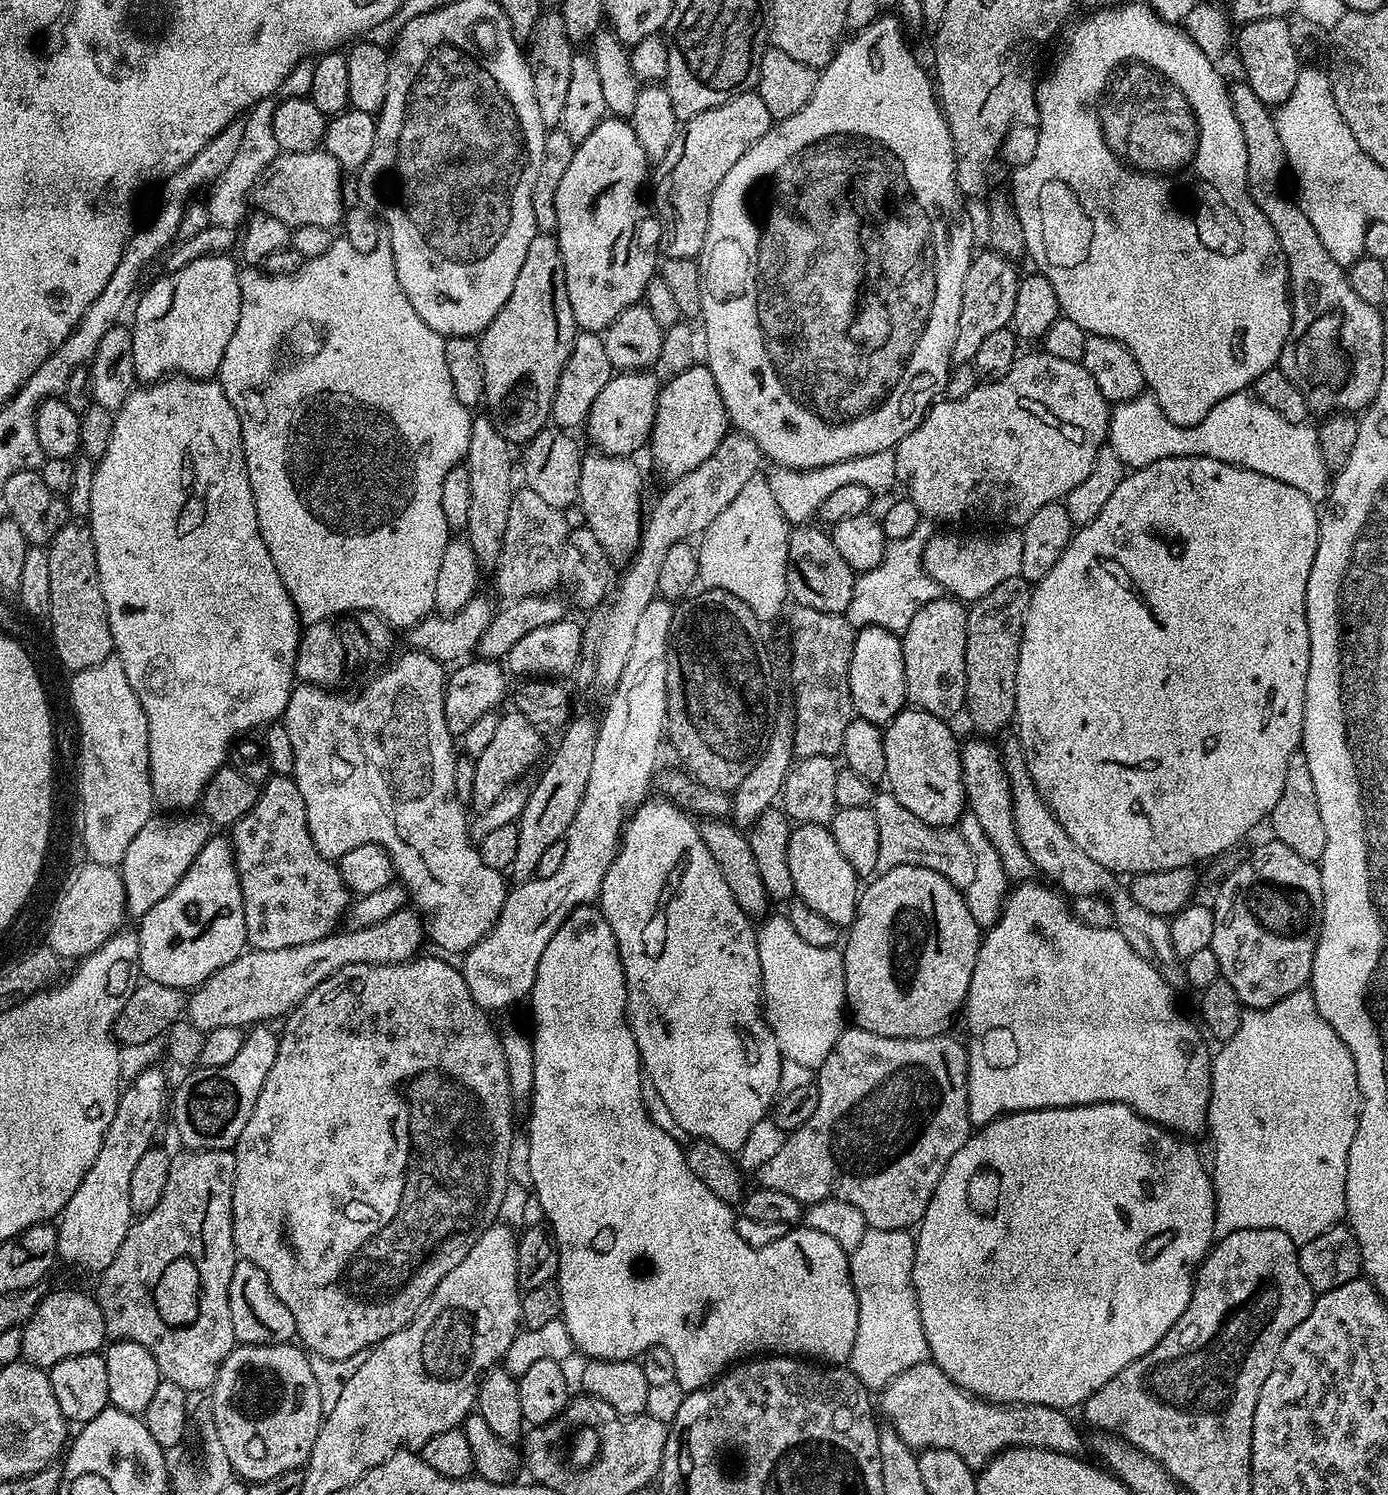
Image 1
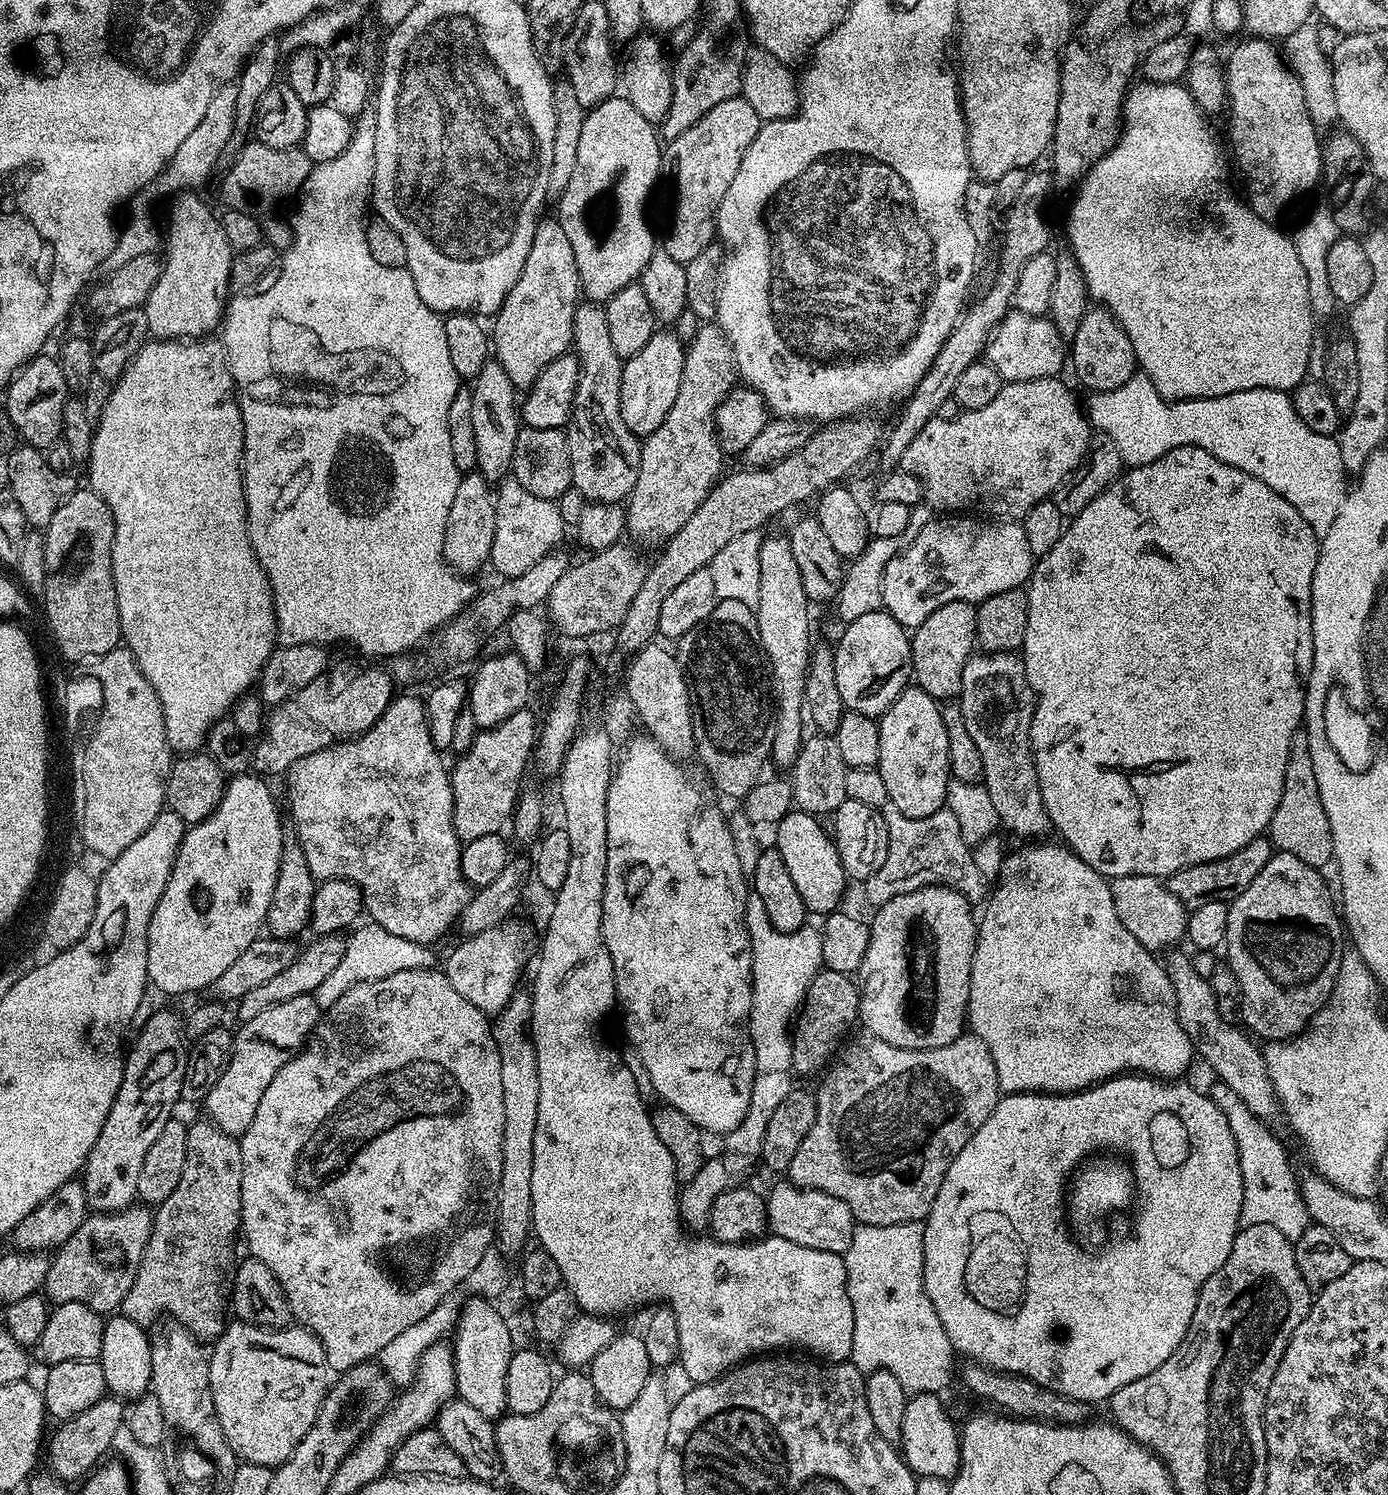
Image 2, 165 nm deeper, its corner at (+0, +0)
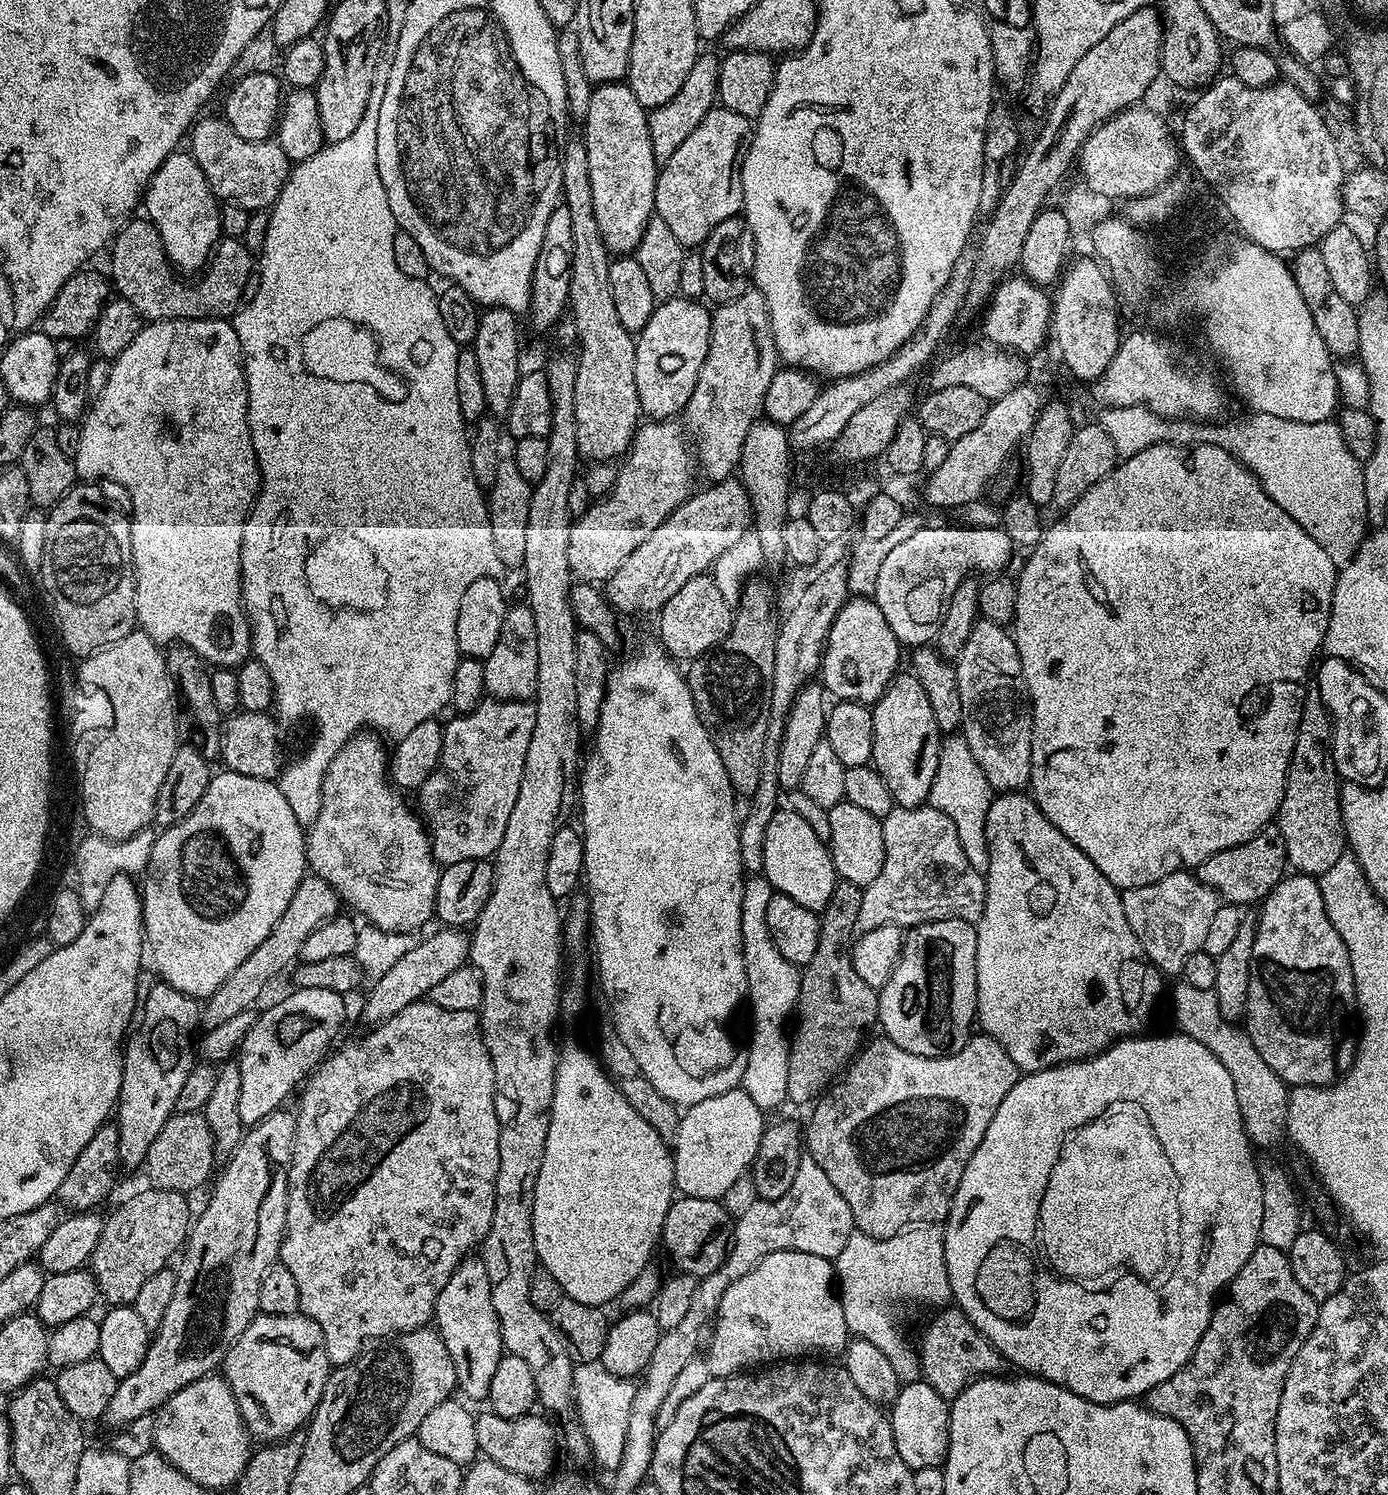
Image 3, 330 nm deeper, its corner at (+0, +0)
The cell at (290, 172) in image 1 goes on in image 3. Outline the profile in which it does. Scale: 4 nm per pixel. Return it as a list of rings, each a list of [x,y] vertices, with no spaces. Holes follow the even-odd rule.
[[[197,119],[190,129],[190,154],[198,162],[217,201],[237,204],[249,210],[268,210],[275,204],[288,180],[290,161],[275,139],[238,138],[227,120]]]

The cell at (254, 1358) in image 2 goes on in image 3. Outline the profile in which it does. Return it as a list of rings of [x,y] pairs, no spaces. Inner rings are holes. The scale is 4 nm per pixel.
[[[257,1314],[224,1356],[222,1375],[238,1402],[249,1437],[279,1442],[311,1421],[324,1393],[330,1365],[322,1330],[303,1314]]]

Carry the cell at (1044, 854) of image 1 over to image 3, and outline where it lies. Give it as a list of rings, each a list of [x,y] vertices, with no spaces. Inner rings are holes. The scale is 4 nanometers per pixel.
[[[977,619],[966,646],[962,646],[954,661],[958,678],[958,694],[962,698],[962,735],[970,746],[970,754],[978,758],[982,774],[997,793],[1018,792],[1032,783],[1032,710],[1026,695],[1020,659],[1016,653],[1015,639],[1007,627],[989,620]]]

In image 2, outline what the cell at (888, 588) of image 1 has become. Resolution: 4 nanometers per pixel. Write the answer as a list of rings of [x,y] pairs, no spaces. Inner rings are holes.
[[[923,502],[915,504],[910,508],[910,519],[900,533],[894,538],[878,538],[872,536],[869,539],[866,550],[862,550],[862,554],[858,554],[847,565],[844,573],[844,581],[837,594],[834,607],[836,612],[841,616],[844,624],[854,622],[854,618],[862,618],[862,614],[870,614],[877,611],[881,607],[883,598],[883,575],[886,571],[887,563],[899,552],[907,550],[912,542],[921,533],[922,528],[934,519],[934,510],[930,505]]]

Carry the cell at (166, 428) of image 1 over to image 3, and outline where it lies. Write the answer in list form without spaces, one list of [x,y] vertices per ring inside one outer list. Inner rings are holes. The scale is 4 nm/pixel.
[[[227,319],[222,320],[154,320],[145,323],[138,338],[111,361],[110,382],[106,390],[95,397],[90,411],[80,428],[78,454],[74,457],[76,475],[81,481],[96,482],[99,476],[113,480],[128,491],[132,503],[132,571],[136,573],[136,623],[139,631],[150,634],[161,646],[184,644],[200,655],[205,665],[220,670],[232,670],[249,659],[252,651],[252,625],[244,611],[244,595],[240,581],[240,551],[242,530],[256,493],[260,490],[260,462],[254,454],[252,439],[248,433],[248,383],[244,380],[244,362],[238,342],[238,334]]]

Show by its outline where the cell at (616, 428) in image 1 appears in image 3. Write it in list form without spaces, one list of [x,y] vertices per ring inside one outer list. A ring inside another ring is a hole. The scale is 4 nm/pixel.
[[[679,294],[670,300],[659,301],[654,314],[650,314],[650,322],[646,322],[644,329],[635,337],[634,386],[638,386],[641,413],[653,421],[668,422],[679,417],[686,402],[690,402],[690,394],[694,394],[694,382],[698,382],[698,370],[702,370],[712,337],[712,312],[702,305],[695,300],[686,300]]]

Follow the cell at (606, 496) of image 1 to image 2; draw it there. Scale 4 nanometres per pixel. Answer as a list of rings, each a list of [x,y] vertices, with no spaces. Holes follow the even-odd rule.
[[[577,303],[572,338],[574,355],[580,359],[572,416],[566,425],[572,487],[581,492],[585,501],[620,504],[627,501],[634,482],[638,482],[641,441],[622,422],[620,387],[624,365],[610,342],[610,326],[606,326],[606,314],[599,303]]]

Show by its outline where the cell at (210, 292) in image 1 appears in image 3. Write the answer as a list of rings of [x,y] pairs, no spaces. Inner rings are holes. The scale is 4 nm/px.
[[[177,150],[166,158],[166,162],[162,162],[142,197],[142,208],[148,211],[145,212],[147,219],[160,231],[164,254],[173,269],[181,273],[199,273],[209,263],[222,236],[221,205],[210,190],[210,182],[206,182],[206,174],[202,174],[198,162],[191,154]]]

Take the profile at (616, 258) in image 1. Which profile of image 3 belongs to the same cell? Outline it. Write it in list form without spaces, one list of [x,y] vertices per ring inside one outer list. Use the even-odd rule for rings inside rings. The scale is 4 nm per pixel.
[[[627,83],[602,84],[592,89],[590,110],[583,118],[582,127],[604,245],[612,254],[635,253],[656,207],[658,165],[650,146],[648,112],[634,98]]]

